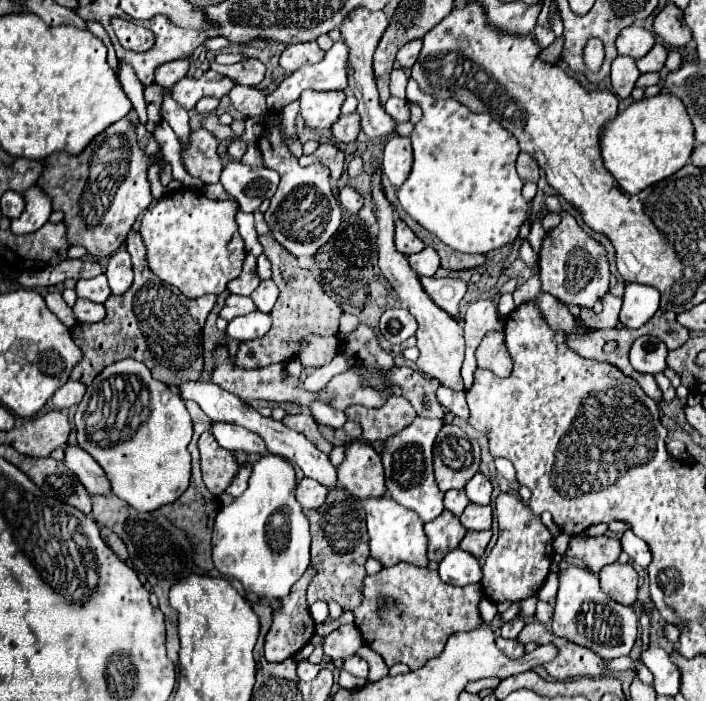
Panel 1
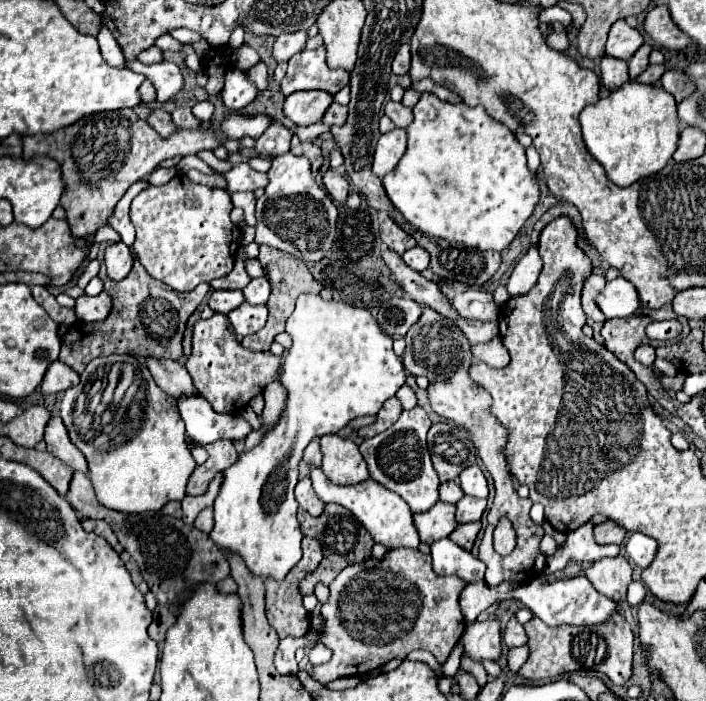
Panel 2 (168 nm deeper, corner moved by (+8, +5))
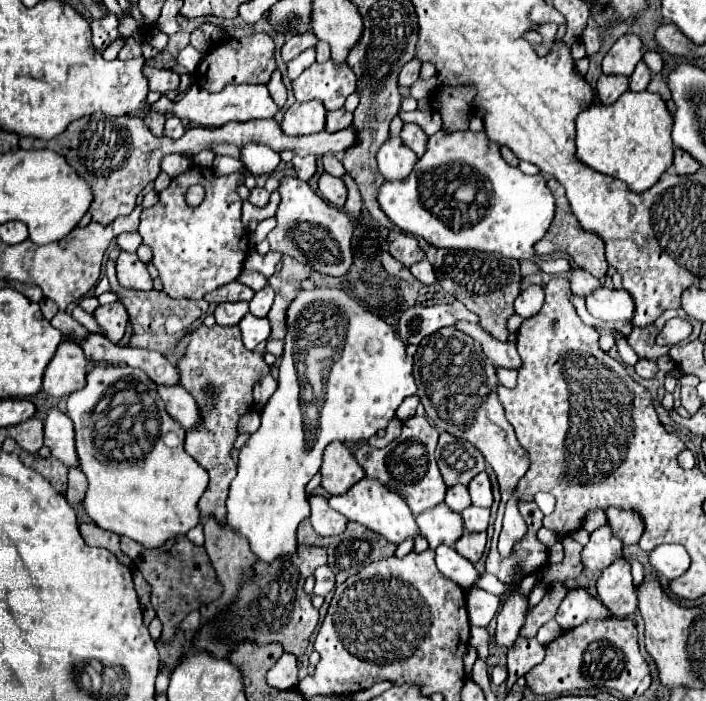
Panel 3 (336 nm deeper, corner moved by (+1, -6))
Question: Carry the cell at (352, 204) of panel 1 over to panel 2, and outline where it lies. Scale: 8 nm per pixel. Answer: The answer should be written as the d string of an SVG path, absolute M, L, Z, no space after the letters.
M328 170L328 172L324 174L324 188L326 188L326 192L330 194L330 198L336 200L336 202L340 202L340 204L344 204L346 198L348 198L348 194L350 194L350 184L348 184L348 180L346 180L344 176L332 172L332 170Z

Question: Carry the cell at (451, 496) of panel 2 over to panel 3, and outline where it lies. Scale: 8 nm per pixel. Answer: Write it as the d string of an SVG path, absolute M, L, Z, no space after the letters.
M453 485L453 487L449 487L447 495L445 495L445 503L453 511L457 511L457 513L461 513L463 509L467 509L471 505L471 497L469 497L467 487L465 485Z

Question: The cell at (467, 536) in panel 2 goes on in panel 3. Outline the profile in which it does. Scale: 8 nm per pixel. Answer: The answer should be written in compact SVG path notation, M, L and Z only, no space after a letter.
M463 533L455 543L455 551L471 563L477 563L485 549L485 537L487 533Z

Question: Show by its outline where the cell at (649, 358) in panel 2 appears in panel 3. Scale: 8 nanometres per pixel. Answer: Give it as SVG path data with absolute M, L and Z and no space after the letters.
M639 359L637 365L635 365L635 371L637 371L639 377L651 379L651 377L655 377L655 373L657 373L657 363L655 363L655 361L649 361L649 359Z

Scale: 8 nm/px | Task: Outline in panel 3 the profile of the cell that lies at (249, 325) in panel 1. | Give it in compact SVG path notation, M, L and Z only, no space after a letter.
M247 313L241 323L239 323L241 335L243 335L243 343L247 349L255 349L261 341L267 341L271 335L271 325L269 319L259 319L251 313Z

